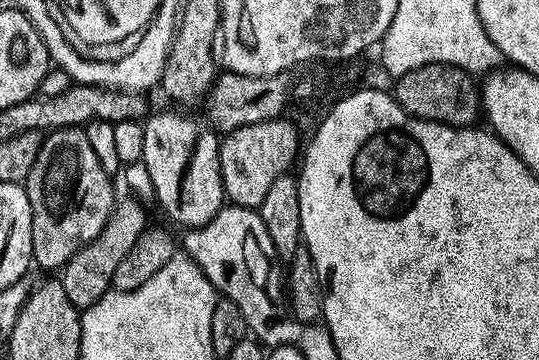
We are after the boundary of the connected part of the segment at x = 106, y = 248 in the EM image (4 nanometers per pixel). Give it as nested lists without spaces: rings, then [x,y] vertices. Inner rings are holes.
[[[119,199],[115,203],[108,222],[104,222],[104,230],[100,230],[100,234],[96,234],[96,238],[85,244],[61,269],[60,279],[64,294],[68,294],[68,302],[72,302],[72,306],[80,310],[91,308],[105,292],[111,291],[112,274],[116,274],[116,266],[120,266],[120,262],[128,258],[128,250],[136,246],[136,238],[140,238],[140,234],[148,227],[147,205],[141,199],[129,199]]]

